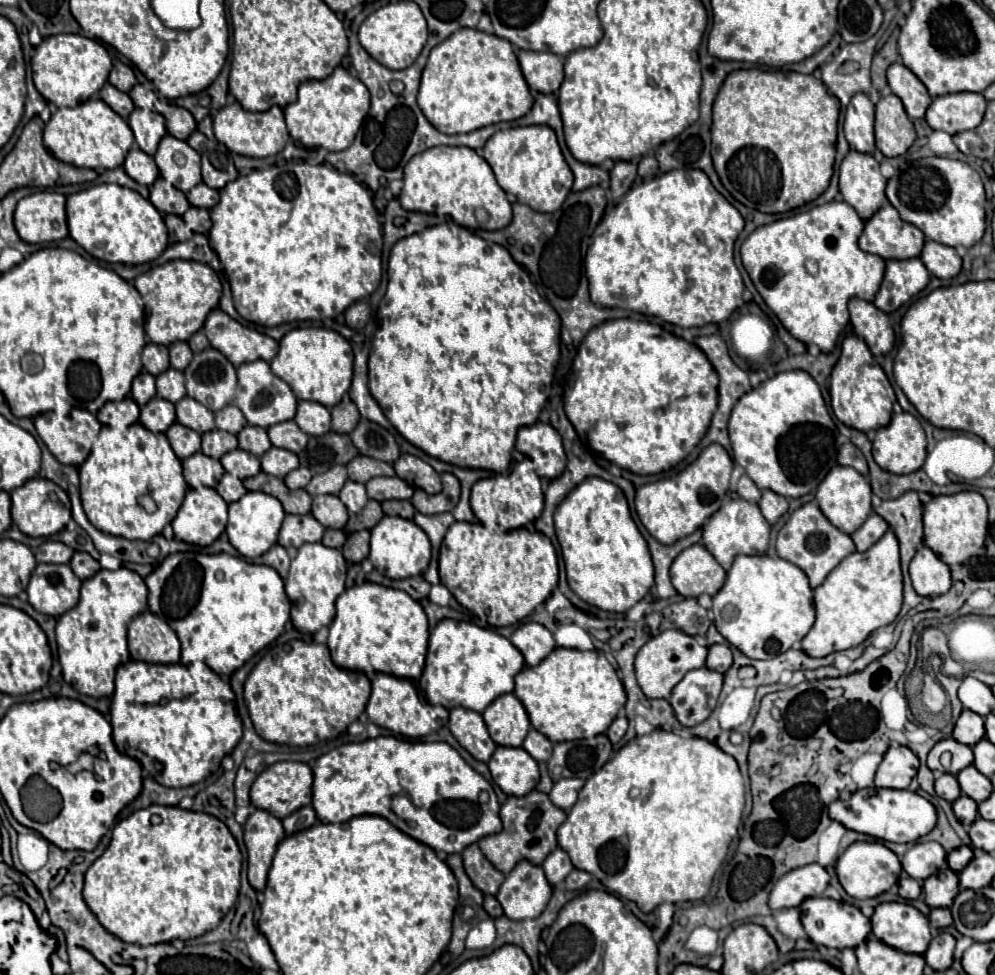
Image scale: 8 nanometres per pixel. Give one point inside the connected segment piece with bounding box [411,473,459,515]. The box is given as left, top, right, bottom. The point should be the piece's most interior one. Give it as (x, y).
(429, 504)

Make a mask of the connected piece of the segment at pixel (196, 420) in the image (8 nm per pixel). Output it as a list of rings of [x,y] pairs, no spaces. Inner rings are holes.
[[[183,397],[175,407],[177,407],[177,423],[181,423],[201,435],[215,427],[213,413],[199,401],[195,401],[191,397]]]

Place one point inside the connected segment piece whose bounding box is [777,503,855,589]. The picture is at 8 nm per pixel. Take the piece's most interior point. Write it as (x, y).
(808, 540)

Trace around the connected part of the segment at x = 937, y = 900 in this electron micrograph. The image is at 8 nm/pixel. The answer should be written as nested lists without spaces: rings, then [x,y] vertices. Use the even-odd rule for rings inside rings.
[[[941,869],[923,881],[923,891],[929,907],[949,907],[959,893],[959,875],[951,869]]]

